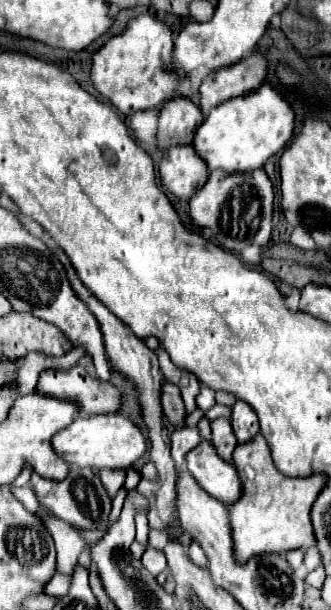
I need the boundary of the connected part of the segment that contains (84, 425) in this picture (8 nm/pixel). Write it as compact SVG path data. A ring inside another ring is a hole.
M122 414L78 416L68 428L56 432L52 438L52 450L64 462L78 468L128 468L146 452L146 436Z

